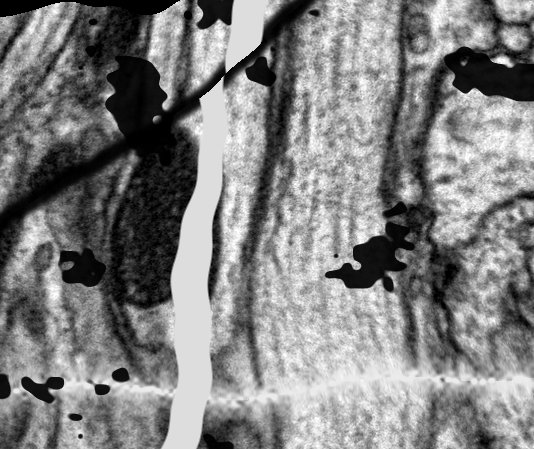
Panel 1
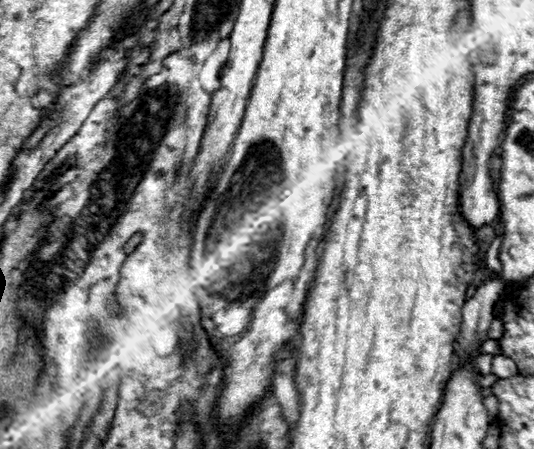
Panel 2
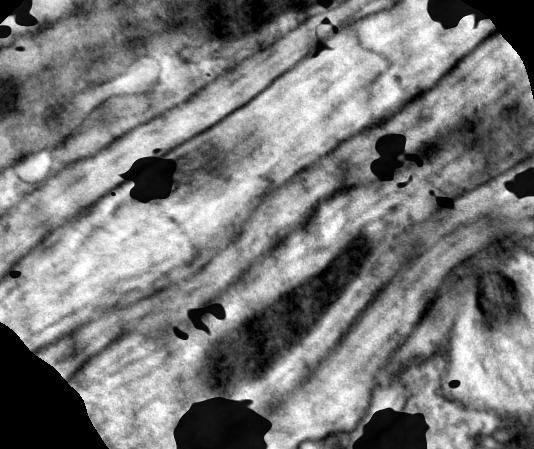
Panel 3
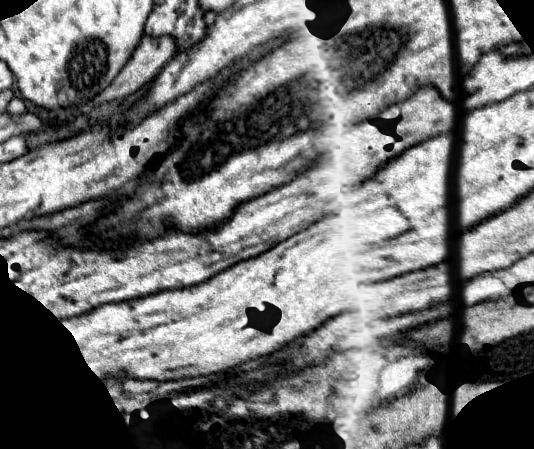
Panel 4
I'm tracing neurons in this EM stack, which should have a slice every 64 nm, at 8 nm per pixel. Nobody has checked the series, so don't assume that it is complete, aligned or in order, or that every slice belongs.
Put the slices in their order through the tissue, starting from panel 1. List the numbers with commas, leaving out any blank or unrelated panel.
1, 2, 3, 4

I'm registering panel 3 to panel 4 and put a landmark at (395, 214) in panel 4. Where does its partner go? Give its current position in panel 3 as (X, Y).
(175, 215)

